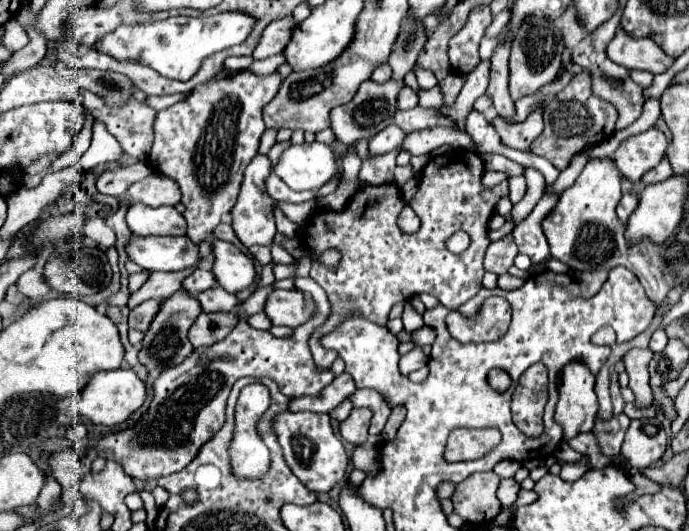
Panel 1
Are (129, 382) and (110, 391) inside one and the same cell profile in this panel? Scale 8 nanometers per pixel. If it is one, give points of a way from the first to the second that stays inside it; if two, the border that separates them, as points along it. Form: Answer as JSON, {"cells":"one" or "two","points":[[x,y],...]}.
{"cells":"one","points":[[118,382]]}

